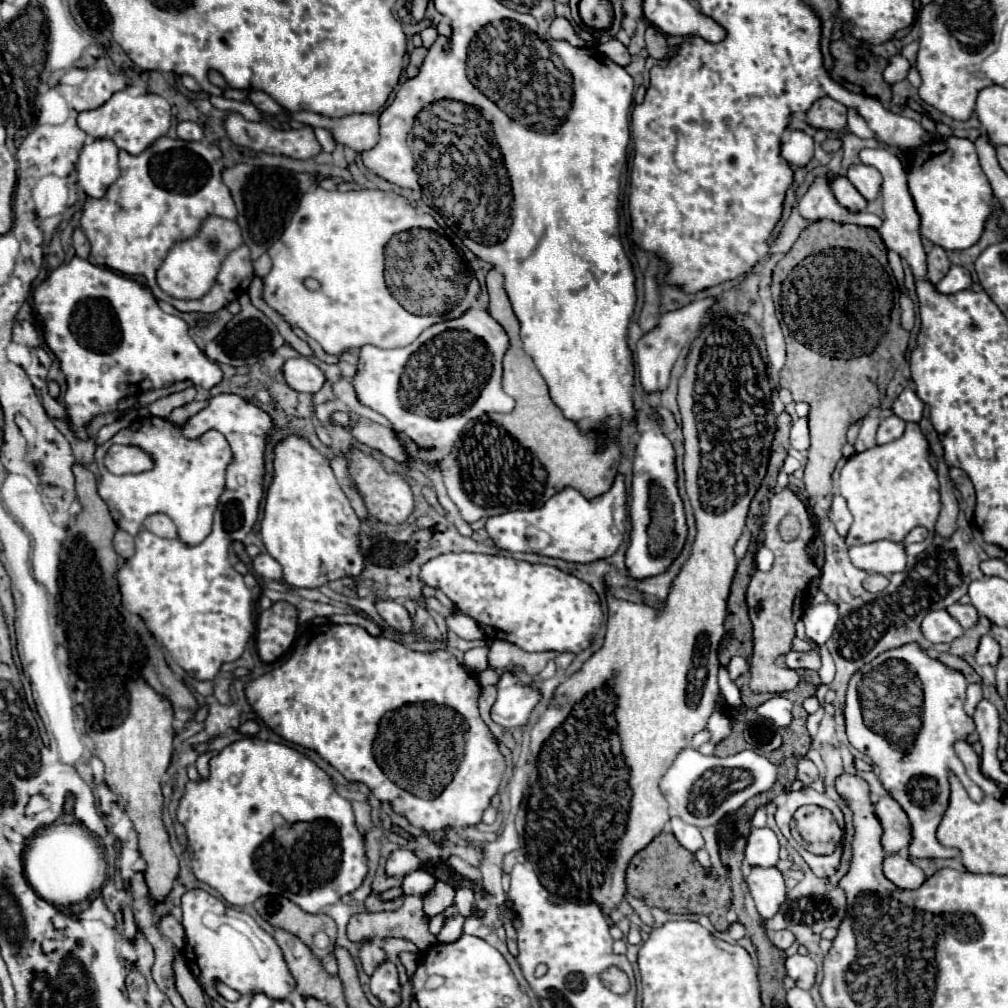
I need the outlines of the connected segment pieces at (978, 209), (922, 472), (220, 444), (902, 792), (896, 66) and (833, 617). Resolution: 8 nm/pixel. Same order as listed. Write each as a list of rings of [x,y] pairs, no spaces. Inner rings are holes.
[[[949,137],[943,143],[927,143],[915,151],[909,171],[909,193],[919,213],[919,231],[933,245],[945,251],[967,249],[983,233],[985,219],[991,215],[991,185],[977,161],[975,145],[969,139]]]
[[[907,423],[905,433],[899,439],[895,439],[893,443],[877,445],[865,453],[851,455],[845,463],[845,467],[841,469],[839,495],[845,497],[847,507],[853,515],[853,525],[851,525],[849,535],[847,535],[849,547],[873,543],[873,541],[881,541],[881,539],[889,539],[889,541],[899,543],[915,527],[925,527],[929,531],[925,541],[911,543],[905,547],[907,555],[919,555],[921,551],[925,551],[925,547],[929,547],[929,543],[933,541],[933,535],[935,535],[935,521],[937,521],[937,511],[941,509],[941,501],[937,499],[937,473],[929,463],[929,445],[927,445],[919,425]]]
[[[137,417],[129,427],[117,431],[107,443],[99,445],[95,451],[95,463],[101,471],[99,495],[107,503],[115,523],[131,535],[143,531],[143,521],[153,513],[167,513],[177,529],[179,539],[189,545],[201,543],[213,523],[213,511],[217,507],[219,495],[225,489],[225,469],[233,461],[233,453],[223,435],[215,429],[203,433],[197,439],[187,439],[181,427],[161,417]],[[111,445],[135,445],[153,459],[149,471],[137,475],[113,475],[105,469],[103,457]]]
[[[909,643],[905,647],[897,647],[893,651],[881,653],[877,659],[861,667],[849,681],[847,689],[847,705],[845,705],[845,721],[847,721],[847,737],[849,743],[865,753],[873,761],[873,771],[877,773],[881,785],[887,793],[903,807],[911,823],[911,845],[909,855],[919,859],[935,859],[935,857],[959,857],[957,849],[943,847],[937,837],[937,825],[949,803],[949,775],[953,773],[963,787],[967,789],[971,801],[983,801],[983,791],[977,787],[967,775],[965,767],[955,753],[957,741],[967,741],[967,735],[975,731],[975,723],[965,713],[965,691],[967,679],[959,671],[947,669],[937,659],[929,657],[921,647]]]
[[[891,55],[887,59],[887,67],[883,71],[883,79],[887,85],[893,85],[897,81],[903,81],[907,77],[907,71],[909,71],[909,61],[903,57],[903,55]]]
[[[827,601],[827,603],[819,603],[819,605],[811,605],[805,615],[803,615],[803,623],[805,623],[805,631],[807,635],[817,643],[823,645],[827,643],[829,635],[835,629],[835,623],[839,619],[839,611],[837,605]]]

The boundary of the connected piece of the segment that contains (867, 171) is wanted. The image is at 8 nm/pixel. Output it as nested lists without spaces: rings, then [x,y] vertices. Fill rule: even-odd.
[[[863,163],[851,165],[847,169],[847,179],[867,201],[873,201],[881,191],[881,175],[877,175],[875,167]]]

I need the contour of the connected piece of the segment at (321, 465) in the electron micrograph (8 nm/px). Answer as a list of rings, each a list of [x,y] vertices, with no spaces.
[[[287,435],[273,447],[273,481],[265,497],[265,515],[261,521],[261,539],[269,555],[283,567],[283,579],[293,587],[321,587],[329,579],[359,577],[363,573],[363,555],[359,539],[359,517],[351,509],[345,493],[335,481],[327,459],[301,435]]]

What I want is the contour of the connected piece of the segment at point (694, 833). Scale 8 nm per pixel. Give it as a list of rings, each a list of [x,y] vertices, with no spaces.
[[[673,817],[673,819],[671,819],[671,829],[673,829],[677,841],[679,841],[687,851],[695,853],[697,849],[703,847],[703,837],[701,837],[701,833],[699,833],[697,827],[693,827],[693,825],[689,825],[689,823],[683,823],[681,819]]]

